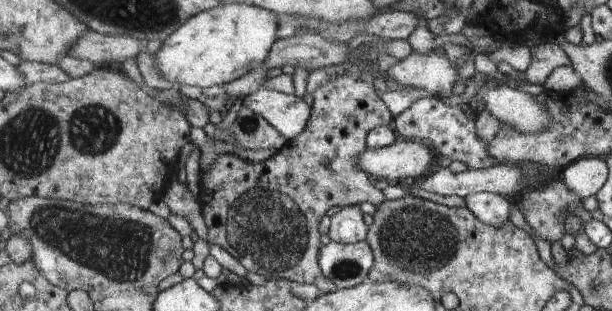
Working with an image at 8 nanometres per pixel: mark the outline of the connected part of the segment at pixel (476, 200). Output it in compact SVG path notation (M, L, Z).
M472 193L465 199L465 204L483 223L489 225L507 225L508 207L512 199L496 193Z

